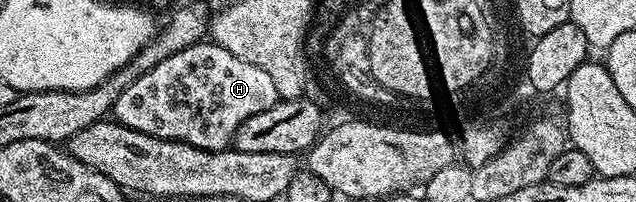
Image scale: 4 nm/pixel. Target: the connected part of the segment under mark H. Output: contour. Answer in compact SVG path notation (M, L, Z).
M202 40L191 48L183 48L183 52L175 52L175 56L167 56L167 60L155 64L155 68L143 72L143 76L123 88L115 100L111 114L127 128L147 136L186 142L204 150L228 150L239 124L243 124L247 116L255 116L255 112L267 112L267 108L271 108L277 101L275 83L271 76L267 76L267 72L263 72L263 68L255 68L255 64L239 60L239 56L227 52L227 48L218 46L212 40Z

